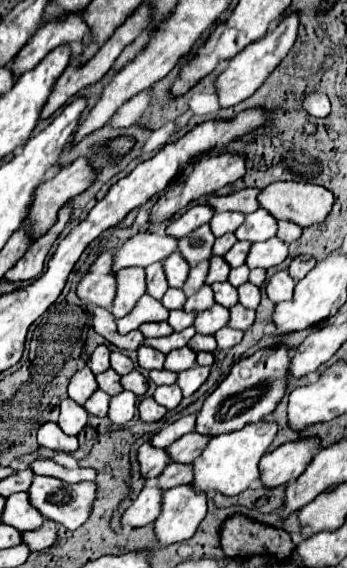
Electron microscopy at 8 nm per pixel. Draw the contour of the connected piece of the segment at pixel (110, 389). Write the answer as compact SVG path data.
M110 368L102 374L96 376L96 382L98 382L98 388L104 390L108 396L116 396L118 392L122 392L122 386L120 386L120 376Z

